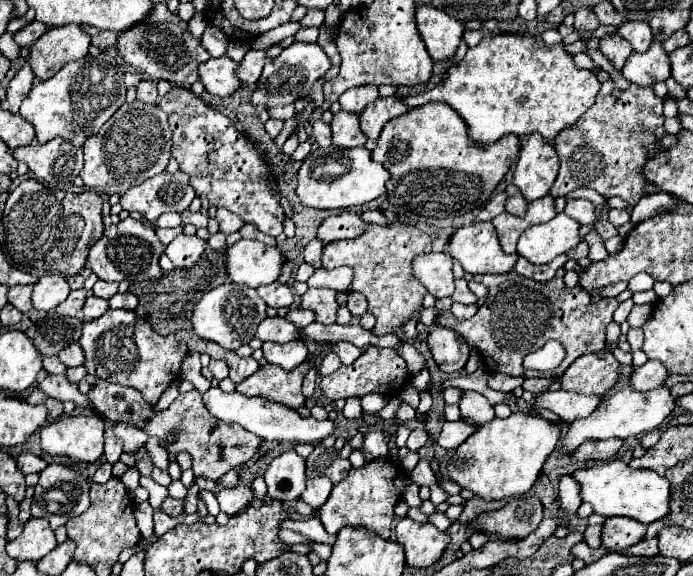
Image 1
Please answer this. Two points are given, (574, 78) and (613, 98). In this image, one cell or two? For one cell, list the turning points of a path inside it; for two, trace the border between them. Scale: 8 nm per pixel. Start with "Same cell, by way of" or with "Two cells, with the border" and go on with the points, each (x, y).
Two cells, with the border (553, 144), (554, 139), (560, 134), (562, 129), (576, 123), (594, 105), (596, 95), (600, 90), (600, 82), (594, 70)

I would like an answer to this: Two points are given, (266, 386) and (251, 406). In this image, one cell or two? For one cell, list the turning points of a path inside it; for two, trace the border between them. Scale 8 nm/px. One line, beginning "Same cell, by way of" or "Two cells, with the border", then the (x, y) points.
Two cells, with the border (236, 391), (247, 396), (265, 397), (297, 411)

